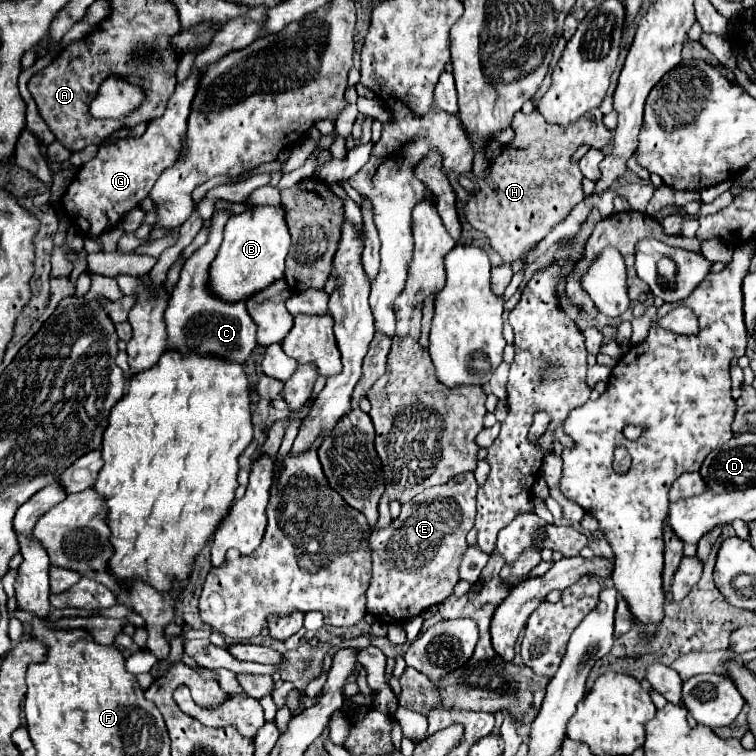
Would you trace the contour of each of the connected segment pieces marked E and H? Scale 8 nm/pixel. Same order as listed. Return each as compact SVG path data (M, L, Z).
M462 473L446 485L430 487L402 505L400 517L386 529L372 531L370 549L374 559L368 587L368 613L380 621L406 621L434 603L452 595L458 583L460 557L468 549L466 533L474 527L478 483L474 473Z
M592 109L576 123L564 127L546 123L536 111L530 115L516 113L512 129L516 131L516 139L502 149L502 155L490 169L488 183L478 179L480 191L466 205L470 225L484 231L492 249L504 259L504 265L492 269L492 287L496 295L502 295L510 283L514 275L512 263L542 241L584 199L582 173L578 165L570 163L574 151L580 145L604 147L612 139L612 131L602 123L600 109Z

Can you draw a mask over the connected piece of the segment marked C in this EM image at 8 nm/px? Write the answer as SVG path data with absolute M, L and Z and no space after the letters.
M214 209L208 241L196 249L190 259L184 263L180 279L172 291L168 309L164 313L166 327L168 327L168 347L178 349L182 353L198 351L198 353L216 353L230 361L246 361L252 349L256 347L256 325L246 309L246 301L234 301L228 303L222 297L218 297L210 289L210 263L214 261L220 245L222 245L222 233L226 221L232 217L230 209Z

